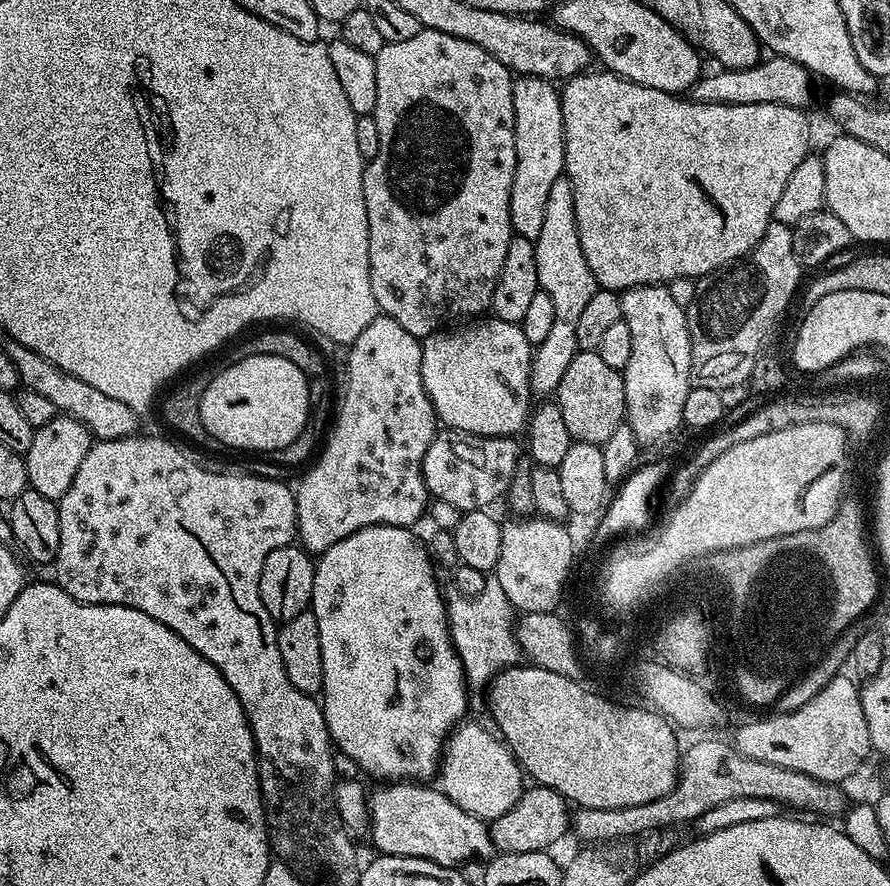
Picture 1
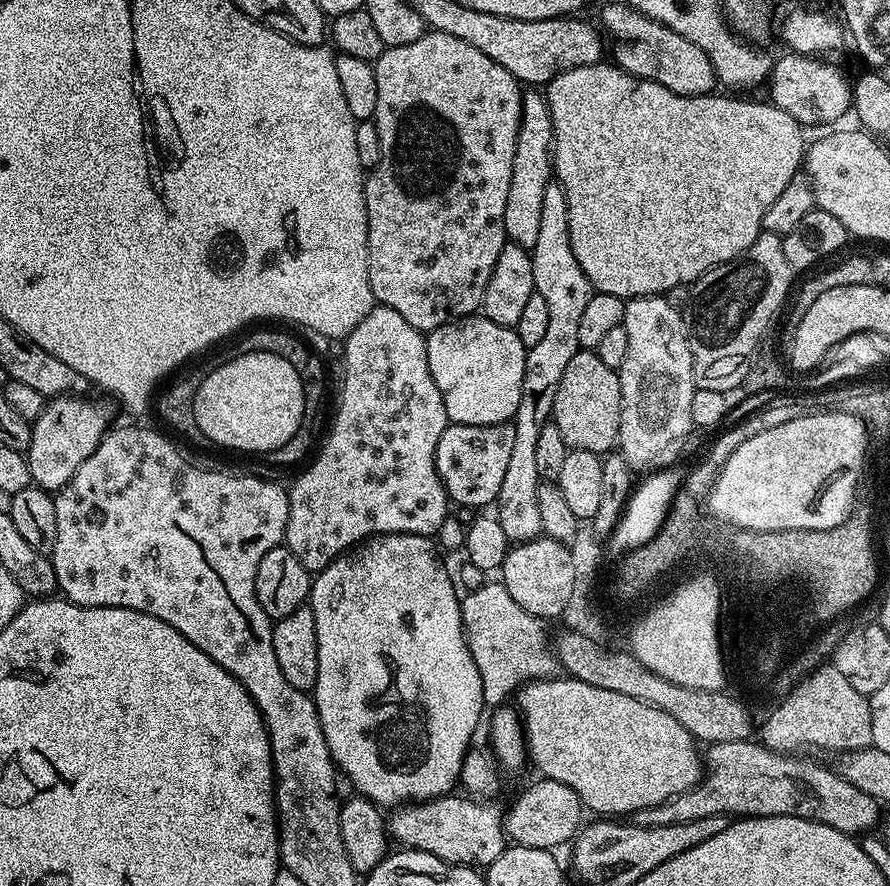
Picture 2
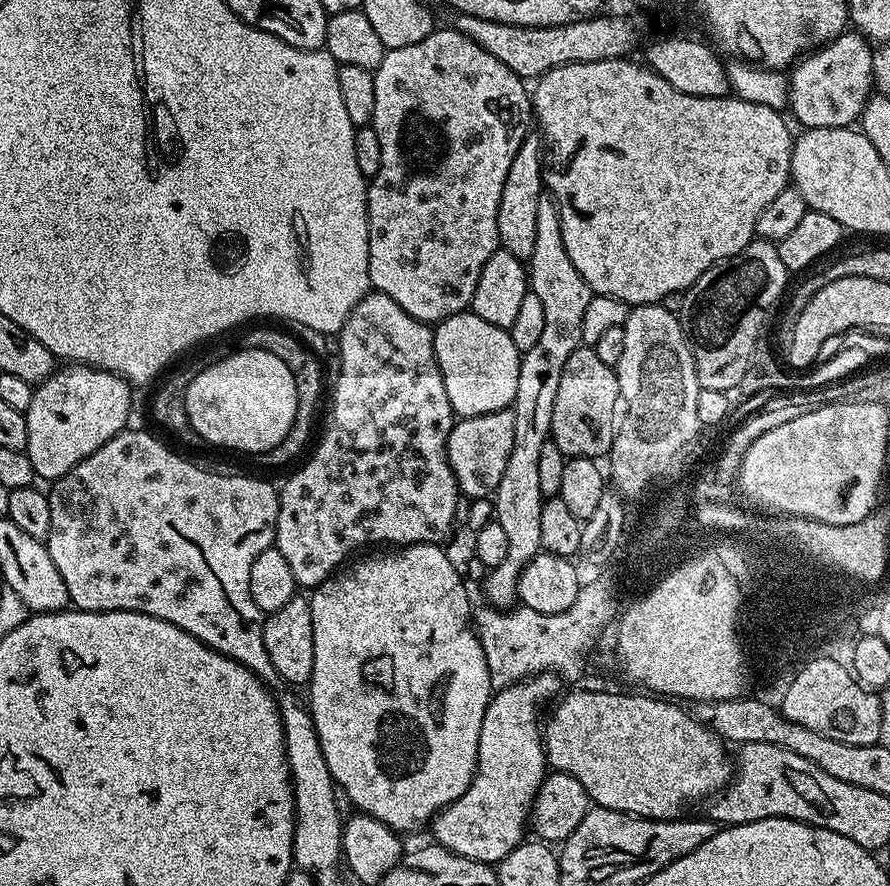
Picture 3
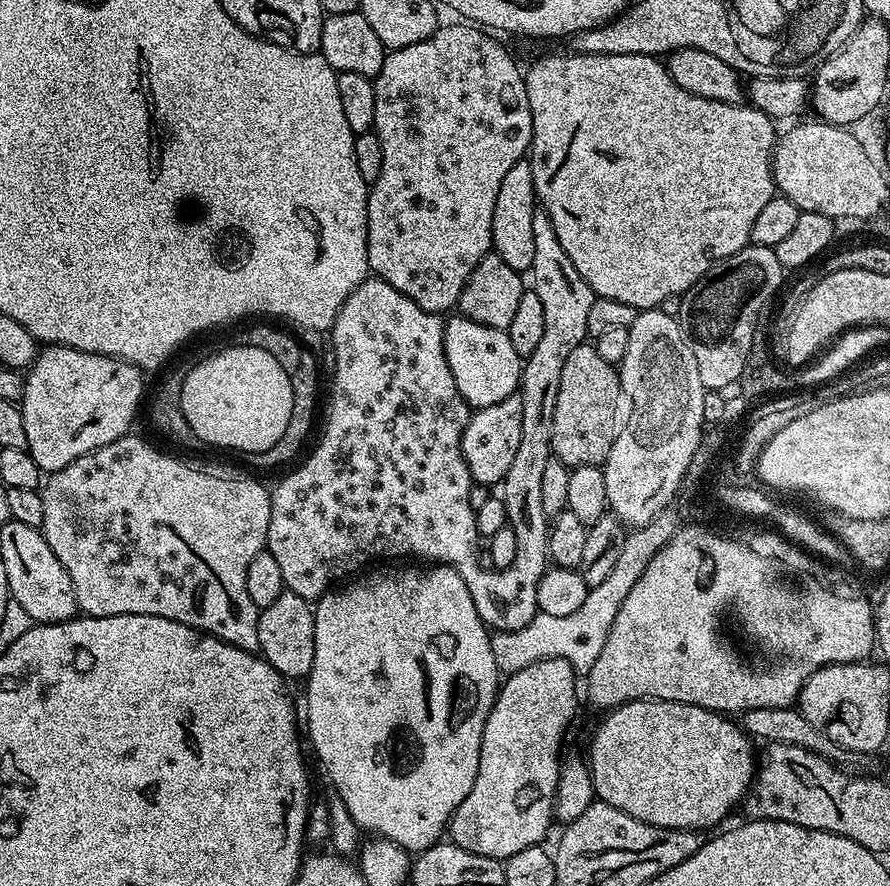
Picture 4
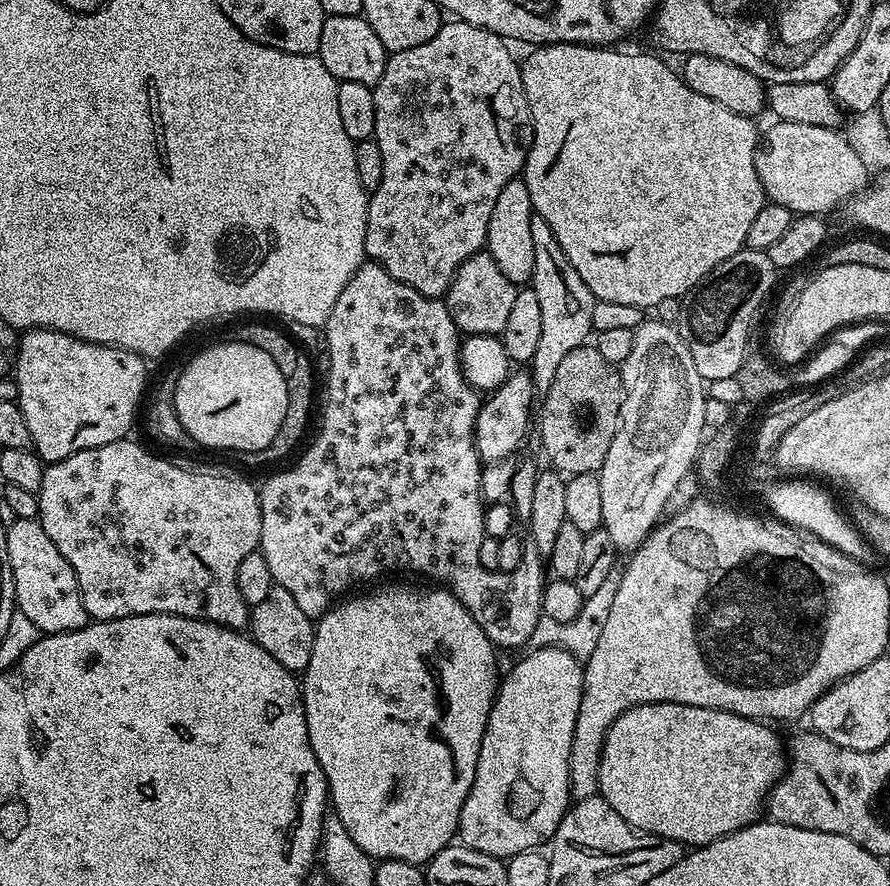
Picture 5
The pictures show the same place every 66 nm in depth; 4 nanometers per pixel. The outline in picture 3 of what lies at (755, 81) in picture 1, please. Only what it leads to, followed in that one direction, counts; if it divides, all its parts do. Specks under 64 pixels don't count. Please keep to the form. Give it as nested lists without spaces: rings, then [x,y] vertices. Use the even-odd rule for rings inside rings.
[[[846,30],[837,40],[797,60],[788,76],[788,108],[796,115],[799,127],[807,130],[855,125],[874,92],[873,55],[873,45],[859,31]]]

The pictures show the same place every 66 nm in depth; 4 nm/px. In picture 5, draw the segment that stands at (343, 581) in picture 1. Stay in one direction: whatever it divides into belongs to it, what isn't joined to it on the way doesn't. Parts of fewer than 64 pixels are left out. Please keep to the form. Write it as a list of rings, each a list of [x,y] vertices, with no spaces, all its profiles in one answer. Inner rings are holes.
[[[428,586],[428,587],[432,587],[432,588],[384,588],[384,589],[382,589],[382,590],[381,590],[381,592],[372,592],[372,593],[370,593],[370,594],[369,594],[369,596],[356,596],[356,595],[353,595],[353,596],[352,596],[352,597],[351,597],[351,598],[348,598],[348,599],[352,599],[352,598],[353,598],[353,600],[348,600],[348,601],[346,601],[346,602],[345,602],[345,604],[340,604],[340,605],[338,605],[338,606],[337,606],[337,608],[336,608],[336,605],[335,605],[335,606],[332,606],[332,607],[329,607],[329,609],[328,609],[328,611],[327,611],[327,612],[325,612],[325,613],[324,613],[324,615],[323,615],[323,616],[321,616],[321,617],[319,617],[319,619],[317,619],[317,620],[316,620],[316,621],[315,621],[315,625],[316,625],[316,637],[315,637],[315,638],[314,638],[314,650],[313,650],[313,652],[311,652],[311,653],[310,653],[310,662],[309,662],[309,663],[308,663],[308,664],[307,664],[307,665],[306,665],[306,666],[305,666],[305,667],[304,667],[304,670],[303,670],[303,673],[302,673],[302,695],[303,695],[303,697],[304,697],[304,713],[305,713],[305,714],[306,714],[306,726],[307,726],[307,727],[308,727],[308,733],[309,733],[309,734],[310,734],[310,746],[311,746],[311,747],[312,747],[312,749],[313,749],[313,750],[314,750],[314,754],[315,754],[315,755],[316,755],[316,757],[317,757],[317,758],[318,758],[318,762],[319,762],[319,763],[320,763],[320,765],[321,765],[321,766],[322,766],[322,770],[323,770],[323,771],[324,771],[324,777],[325,777],[325,778],[327,778],[327,779],[328,779],[328,795],[329,795],[329,797],[330,797],[330,806],[331,806],[331,809],[332,809],[332,810],[333,810],[333,811],[334,811],[334,813],[336,813],[336,815],[337,815],[337,816],[338,816],[338,818],[340,818],[340,819],[341,819],[341,820],[342,820],[342,826],[346,826],[346,830],[348,830],[348,831],[349,831],[349,832],[350,832],[350,836],[351,836],[351,838],[354,838],[354,842],[356,842],[356,843],[357,843],[357,844],[358,844],[358,846],[360,846],[360,847],[361,847],[361,850],[362,850],[362,851],[364,851],[364,853],[366,853],[366,854],[367,854],[367,855],[368,855],[368,856],[370,856],[370,857],[371,857],[371,858],[372,858],[372,860],[373,860],[373,861],[376,861],[376,862],[379,862],[379,861],[381,861],[381,860],[405,860],[405,861],[406,861],[406,862],[410,862],[410,863],[411,863],[411,864],[415,864],[415,865],[417,865],[417,866],[424,866],[424,865],[427,865],[427,863],[428,863],[428,861],[430,861],[430,860],[432,860],[432,859],[434,859],[434,858],[435,858],[435,857],[436,857],[436,856],[437,856],[437,855],[438,855],[438,853],[440,853],[440,852],[441,852],[441,851],[442,851],[442,849],[444,849],[444,848],[446,848],[446,847],[449,847],[449,845],[451,845],[451,844],[452,844],[452,843],[453,843],[453,840],[454,840],[454,837],[455,837],[455,836],[456,836],[456,835],[457,835],[457,832],[458,832],[458,829],[459,829],[459,827],[460,827],[460,815],[461,815],[461,814],[462,814],[462,806],[463,806],[463,805],[464,805],[464,803],[465,803],[465,802],[466,802],[466,794],[470,794],[470,790],[471,790],[471,789],[472,789],[472,783],[473,783],[473,782],[474,782],[474,778],[475,778],[475,777],[476,777],[476,767],[477,767],[477,766],[478,766],[478,754],[479,754],[479,753],[480,753],[480,747],[481,747],[481,746],[482,746],[482,734],[483,734],[483,733],[484,733],[484,731],[485,731],[485,730],[486,730],[486,722],[487,722],[487,721],[488,721],[488,715],[489,715],[489,714],[490,714],[490,710],[491,710],[491,709],[492,709],[492,704],[493,704],[493,702],[494,702],[494,701],[495,701],[495,700],[496,700],[496,690],[497,690],[497,687],[498,687],[498,672],[497,672],[497,676],[496,676],[496,655],[498,655],[498,652],[497,652],[497,649],[496,649],[496,648],[495,648],[495,647],[494,647],[494,645],[492,645],[492,643],[491,643],[491,642],[490,642],[490,638],[486,638],[486,634],[485,634],[485,633],[484,633],[484,631],[483,631],[483,630],[482,630],[482,626],[478,626],[478,622],[474,622],[474,618],[473,618],[473,617],[472,617],[472,615],[471,615],[471,614],[470,614],[470,610],[466,610],[466,606],[462,606],[462,602],[461,602],[461,601],[460,601],[460,600],[459,600],[459,598],[457,598],[457,596],[455,596],[455,594],[454,594],[454,593],[453,593],[453,592],[452,592],[452,591],[451,591],[451,590],[449,590],[449,589],[447,589],[447,588],[445,588],[445,587],[443,587],[443,586]]]

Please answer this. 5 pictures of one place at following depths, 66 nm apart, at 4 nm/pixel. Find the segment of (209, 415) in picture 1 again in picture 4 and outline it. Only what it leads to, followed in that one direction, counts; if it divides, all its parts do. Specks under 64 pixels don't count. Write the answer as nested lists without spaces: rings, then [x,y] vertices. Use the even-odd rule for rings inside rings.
[[[239,342],[233,344],[233,348],[224,348],[206,357],[182,377],[179,381],[182,386],[181,410],[204,446],[213,444],[216,448],[259,454],[277,447],[285,439],[290,410],[294,410],[294,390],[290,390],[286,370],[282,370],[282,366],[278,366],[278,361],[271,354],[266,354],[266,350]]]

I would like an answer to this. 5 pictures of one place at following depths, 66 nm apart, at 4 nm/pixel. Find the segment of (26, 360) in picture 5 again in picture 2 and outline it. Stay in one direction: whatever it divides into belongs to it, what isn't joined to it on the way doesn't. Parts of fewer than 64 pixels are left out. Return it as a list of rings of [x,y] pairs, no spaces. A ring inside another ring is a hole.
[[[76,394],[49,399],[42,414],[31,421],[32,437],[26,455],[35,487],[53,494],[59,492],[66,482],[70,482],[70,478],[74,478],[74,470],[78,470],[78,466],[82,466],[82,462],[94,454],[104,433],[109,431],[107,410],[92,400],[84,399],[88,398]]]

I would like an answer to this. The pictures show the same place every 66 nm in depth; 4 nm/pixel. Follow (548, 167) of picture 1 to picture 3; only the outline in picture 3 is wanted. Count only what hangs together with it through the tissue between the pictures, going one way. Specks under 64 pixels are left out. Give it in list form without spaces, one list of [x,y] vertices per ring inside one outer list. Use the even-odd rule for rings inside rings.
[[[529,134],[522,142],[522,146],[518,146],[518,154],[514,154],[514,162],[510,162],[510,170],[506,170],[506,186],[502,190],[502,202],[498,202],[496,215],[500,247],[514,254],[514,258],[527,262],[534,254],[538,202],[545,192],[542,140],[539,135]]]

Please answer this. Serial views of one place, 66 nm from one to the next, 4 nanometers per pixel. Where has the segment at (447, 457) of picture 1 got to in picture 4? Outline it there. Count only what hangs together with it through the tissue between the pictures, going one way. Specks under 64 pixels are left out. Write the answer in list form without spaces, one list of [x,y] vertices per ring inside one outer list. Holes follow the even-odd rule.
[[[513,394],[494,402],[494,406],[477,408],[469,415],[461,438],[461,454],[469,468],[469,474],[477,485],[499,485],[510,465],[514,454],[518,454],[518,442],[522,438],[522,398]]]

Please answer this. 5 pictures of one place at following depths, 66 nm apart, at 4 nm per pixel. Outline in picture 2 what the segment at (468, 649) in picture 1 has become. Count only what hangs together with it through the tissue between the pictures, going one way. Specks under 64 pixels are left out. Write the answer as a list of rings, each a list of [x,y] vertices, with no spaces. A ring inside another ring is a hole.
[[[490,580],[478,590],[468,592],[461,599],[460,614],[463,618],[464,636],[467,639],[468,649],[474,658],[475,665],[478,666],[479,676],[482,678],[485,707],[499,707],[507,701],[506,696],[510,693],[513,695],[520,685],[531,680],[551,679],[561,671],[559,660],[551,650],[550,636],[548,640],[547,623],[522,609],[522,606],[510,597],[510,592],[506,590],[501,581]]]

